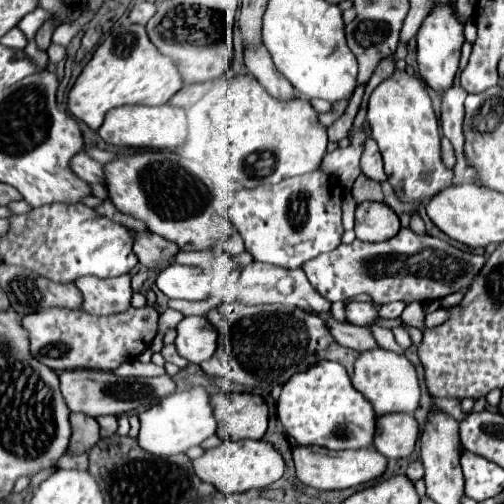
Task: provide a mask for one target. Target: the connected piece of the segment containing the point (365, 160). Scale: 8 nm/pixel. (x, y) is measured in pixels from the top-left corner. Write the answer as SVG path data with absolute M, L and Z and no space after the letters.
M367 138L367 142L365 142L365 150L363 150L363 156L361 156L361 170L371 180L377 180L377 182L385 180L381 154L379 154L377 142L373 142L373 138Z

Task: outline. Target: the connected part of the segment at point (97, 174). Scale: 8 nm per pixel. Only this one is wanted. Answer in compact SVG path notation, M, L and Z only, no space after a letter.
M79 152L73 156L71 160L71 168L73 172L83 178L89 184L105 184L105 172L103 172L103 164L99 164L97 160L93 160L91 156L87 156L85 152Z

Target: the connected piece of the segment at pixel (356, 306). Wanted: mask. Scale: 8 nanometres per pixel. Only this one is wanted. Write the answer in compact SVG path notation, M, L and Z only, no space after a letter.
M351 302L345 306L345 316L347 322L361 326L361 328L371 328L377 322L377 310L371 302Z

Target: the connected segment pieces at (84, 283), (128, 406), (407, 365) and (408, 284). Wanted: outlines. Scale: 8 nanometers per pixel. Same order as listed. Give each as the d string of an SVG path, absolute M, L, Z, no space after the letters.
M131 276L117 278L77 278L75 286L83 292L83 310L99 316L123 312L131 306Z
M65 370L61 372L61 394L67 400L69 410L73 412L85 412L87 416L121 416L127 412L139 412L143 408L149 408L157 404L161 398L175 392L177 384L171 376L157 376L157 378L119 378L113 372L101 372L101 370Z
M369 350L361 352L355 360L355 370L351 376L351 382L357 392L361 392L373 406L373 410L381 414L389 412L413 412L419 406L419 382L415 366L405 358L391 350Z
M401 228L397 236L385 242L373 244L355 238L353 244L341 244L337 250L305 262L303 270L311 286L331 302L367 294L375 304L389 304L397 300L405 304L429 304L453 292L465 292L469 282L473 282L473 278L481 272L483 264L483 254L465 252L431 234L415 234L411 228Z

